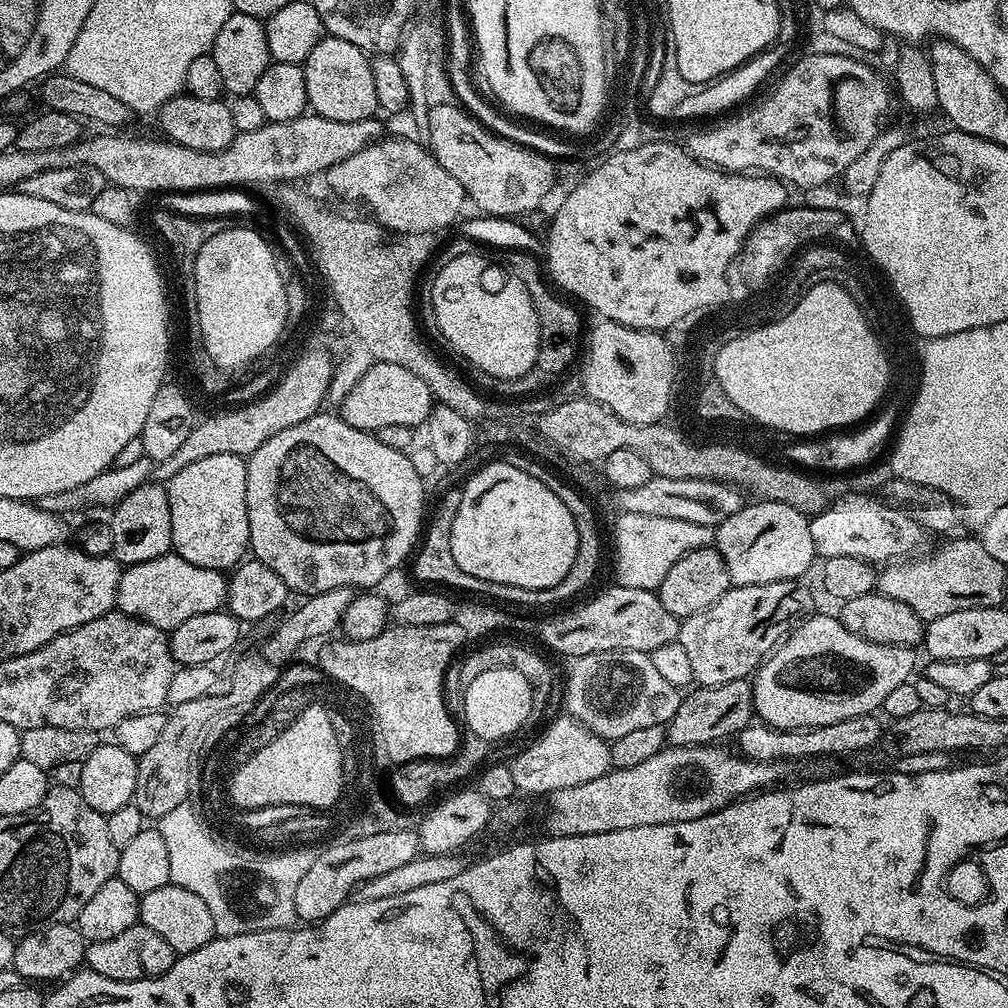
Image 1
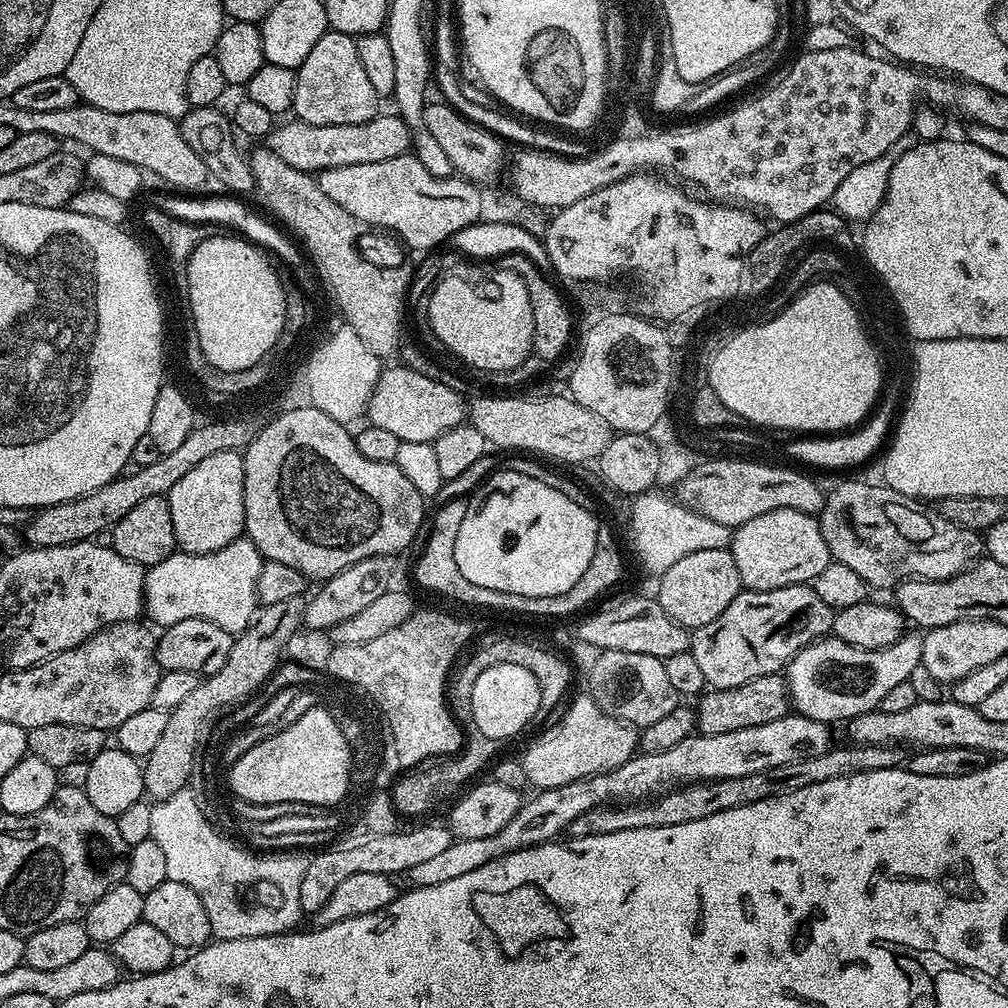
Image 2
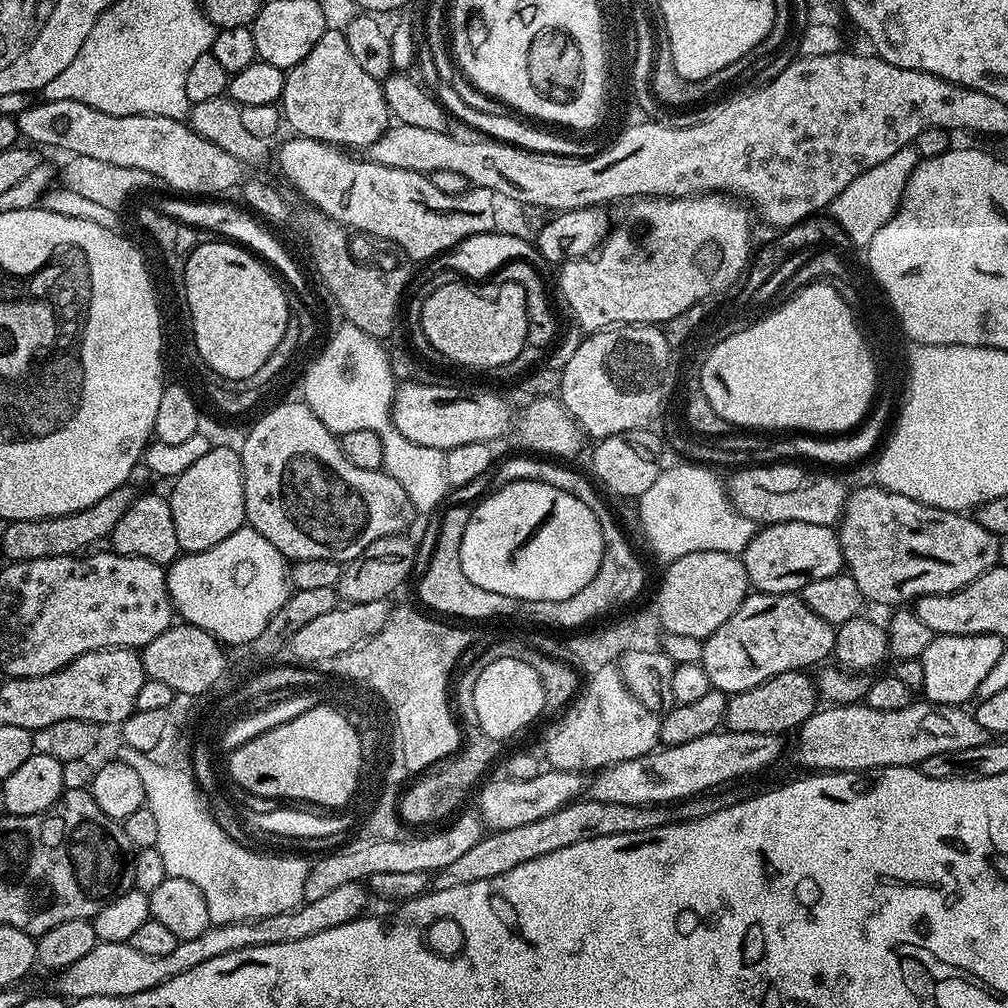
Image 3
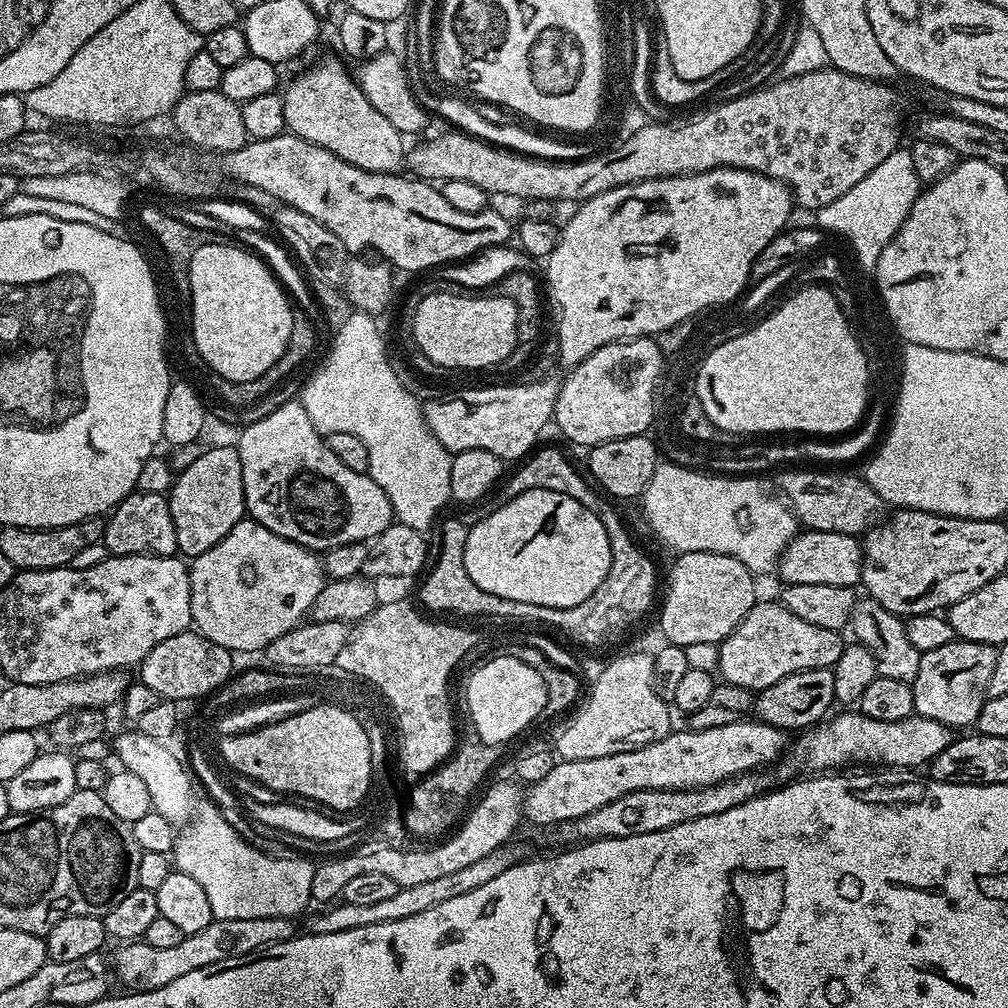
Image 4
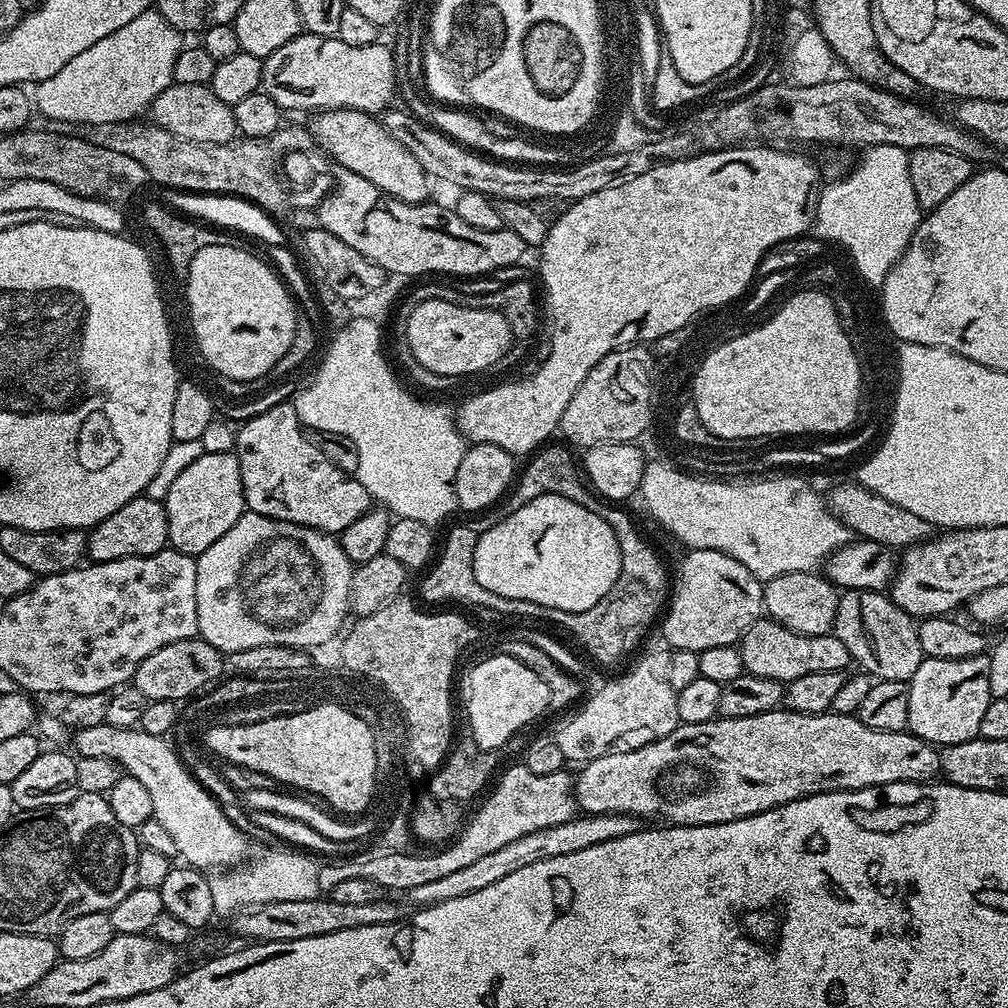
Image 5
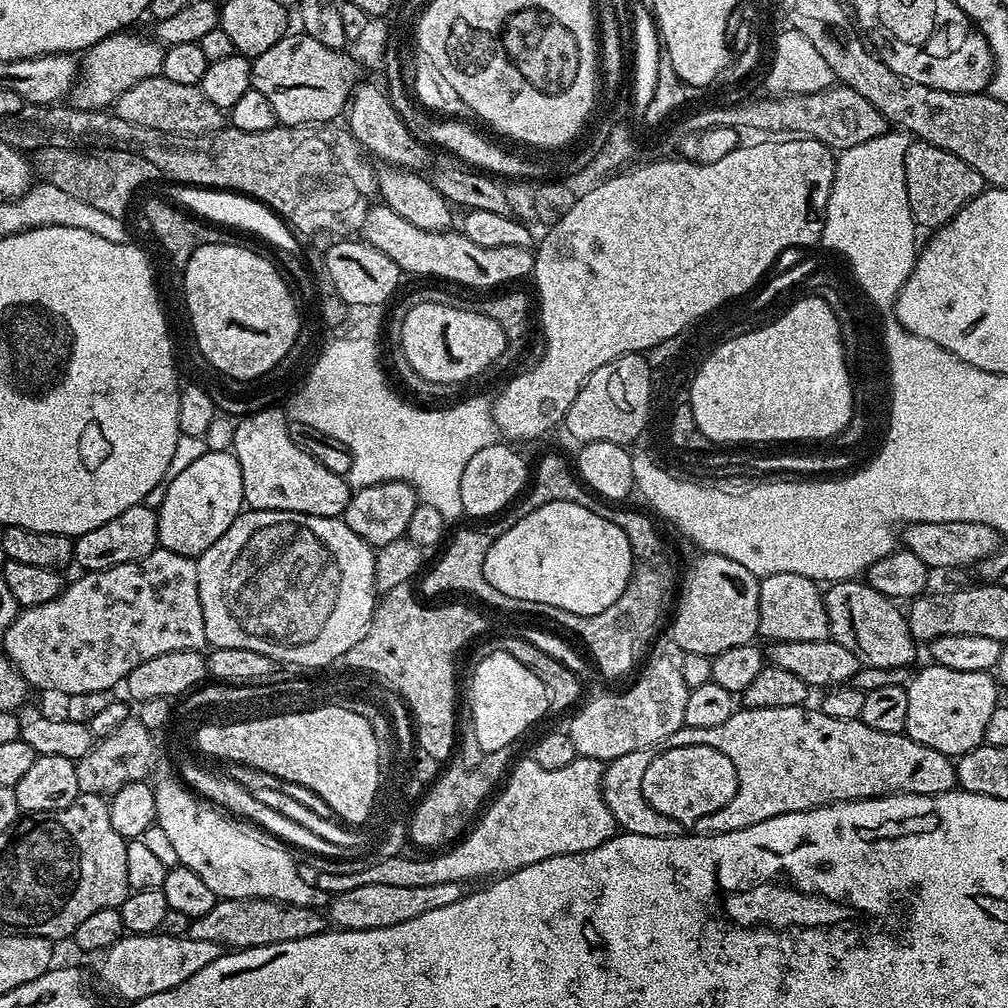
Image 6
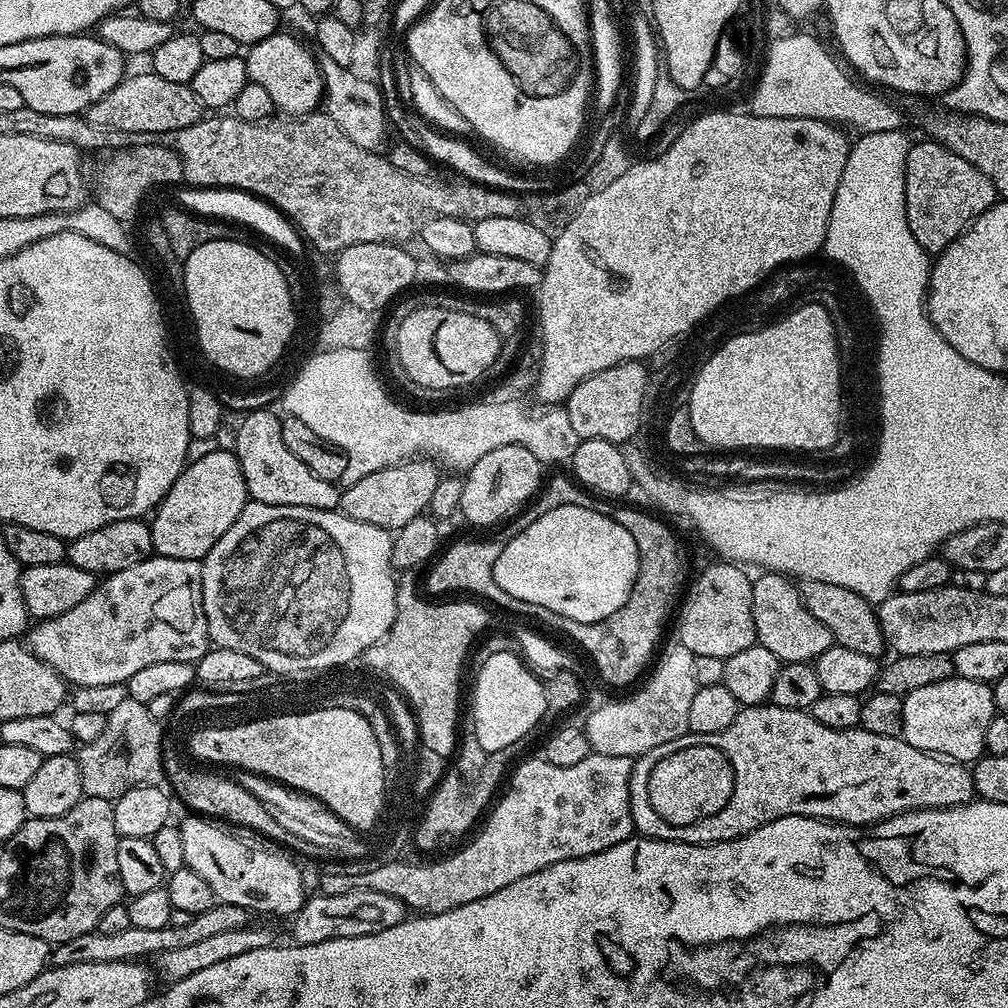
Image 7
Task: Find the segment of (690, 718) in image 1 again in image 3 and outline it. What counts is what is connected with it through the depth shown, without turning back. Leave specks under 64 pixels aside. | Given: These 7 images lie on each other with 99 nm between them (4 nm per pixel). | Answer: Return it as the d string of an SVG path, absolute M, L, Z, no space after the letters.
M807 671L783 672L750 690L729 695L723 727L730 732L742 734L774 734L783 737L784 732L795 733L796 729L818 711L818 684Z

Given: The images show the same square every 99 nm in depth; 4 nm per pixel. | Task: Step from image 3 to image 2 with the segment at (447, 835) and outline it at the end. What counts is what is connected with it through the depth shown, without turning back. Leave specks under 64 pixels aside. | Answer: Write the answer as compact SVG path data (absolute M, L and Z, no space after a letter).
M443 823L440 824L424 824L421 828L410 829L409 832L395 830L378 838L363 838L357 841L345 839L337 848L328 846L317 851L309 859L306 874L302 877L301 913L315 914L322 906L326 906L330 894L334 894L334 889L354 874L359 872L386 874L387 876L397 874L396 872L406 874L410 866L418 866L428 861L429 858L435 858L442 850L446 850L454 839L451 831Z

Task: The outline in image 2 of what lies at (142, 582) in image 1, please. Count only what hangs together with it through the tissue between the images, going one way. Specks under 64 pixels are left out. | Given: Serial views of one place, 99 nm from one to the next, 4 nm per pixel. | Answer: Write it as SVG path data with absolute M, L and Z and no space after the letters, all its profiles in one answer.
M247 538L201 556L177 550L144 573L147 619L153 625L167 626L186 618L206 618L227 632L245 632L258 612L258 589L264 561L254 542Z

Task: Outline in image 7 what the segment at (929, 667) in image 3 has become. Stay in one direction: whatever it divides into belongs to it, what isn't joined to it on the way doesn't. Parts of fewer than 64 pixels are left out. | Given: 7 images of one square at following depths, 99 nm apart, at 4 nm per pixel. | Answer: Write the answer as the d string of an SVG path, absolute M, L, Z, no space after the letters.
M954 674L949 680L934 682L931 686L921 686L918 690L910 690L910 694L906 694L903 698L900 736L906 742L910 742L910 746L918 746L918 750L957 762L975 762L985 755L986 726L990 726L990 718L997 715L989 685L970 682L970 678Z

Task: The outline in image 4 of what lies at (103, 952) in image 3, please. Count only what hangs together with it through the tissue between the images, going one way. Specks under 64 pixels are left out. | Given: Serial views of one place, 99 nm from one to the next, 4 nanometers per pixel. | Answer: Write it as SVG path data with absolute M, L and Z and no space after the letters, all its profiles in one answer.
M287 916L278 918L226 918L225 920L213 920L210 926L198 930L198 934L184 936L182 942L176 943L173 948L156 948L143 942L124 942L113 956L110 956L110 967L115 979L125 984L125 989L134 992L149 992L167 986L170 982L183 978L185 974L191 974L194 970L202 970L202 966L214 966L214 962L226 962L226 958L242 958L255 952L261 952L263 948L269 948L275 944L281 944L297 935L297 921Z

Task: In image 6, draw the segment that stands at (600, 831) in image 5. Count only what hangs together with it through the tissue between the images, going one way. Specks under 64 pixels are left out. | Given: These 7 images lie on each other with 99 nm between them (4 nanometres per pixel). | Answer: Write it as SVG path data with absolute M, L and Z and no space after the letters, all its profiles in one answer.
M440 882L438 886L382 886L367 884L354 886L354 890L337 892L326 909L326 916L332 920L337 929L353 932L354 930L374 930L386 926L398 926L398 922L410 922L410 918L419 918L422 914L430 914L430 910L439 910L442 906L450 906L450 902L458 902L466 895L465 885L461 882Z

